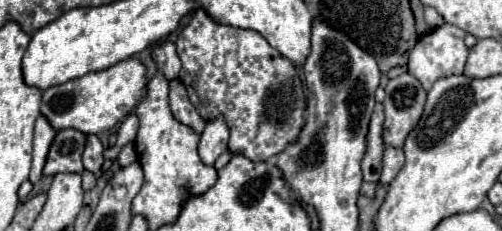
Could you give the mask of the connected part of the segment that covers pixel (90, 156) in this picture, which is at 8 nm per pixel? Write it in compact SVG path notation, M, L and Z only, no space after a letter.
M86 135L86 147L84 147L84 155L82 155L82 163L88 171L92 171L96 177L100 175L100 165L104 161L102 157L102 143L96 135Z

